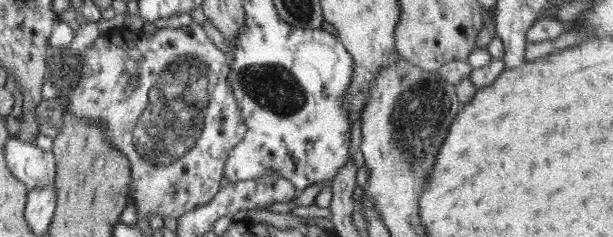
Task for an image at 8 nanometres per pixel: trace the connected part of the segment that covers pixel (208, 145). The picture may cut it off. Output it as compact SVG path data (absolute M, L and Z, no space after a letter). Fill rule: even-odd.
M191 22L188 26L178 29L158 29L153 35L145 35L144 31L134 32L129 29L110 31L101 33L100 37L84 51L80 52L80 66L78 73L80 79L76 84L72 84L68 90L68 100L63 103L63 109L69 114L75 115L76 119L85 120L89 124L99 126L105 132L107 142L125 154L127 162L131 165L131 183L127 196L132 196L135 200L138 217L149 219L153 214L160 214L162 218L173 216L179 218L190 210L198 206L206 205L220 190L223 178L223 169L227 163L229 154L243 141L247 128L243 121L243 115L239 109L238 102L233 96L232 88L228 85L227 75L230 69L230 61L227 53L220 50L203 30L202 25ZM137 74L137 83L129 83L131 76Z

